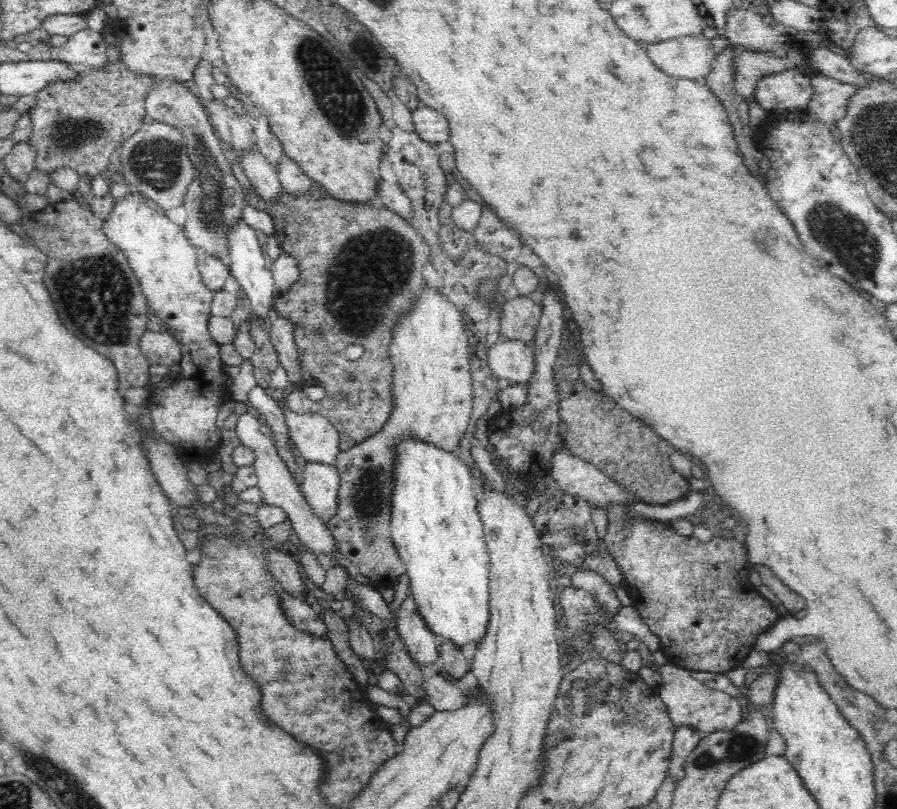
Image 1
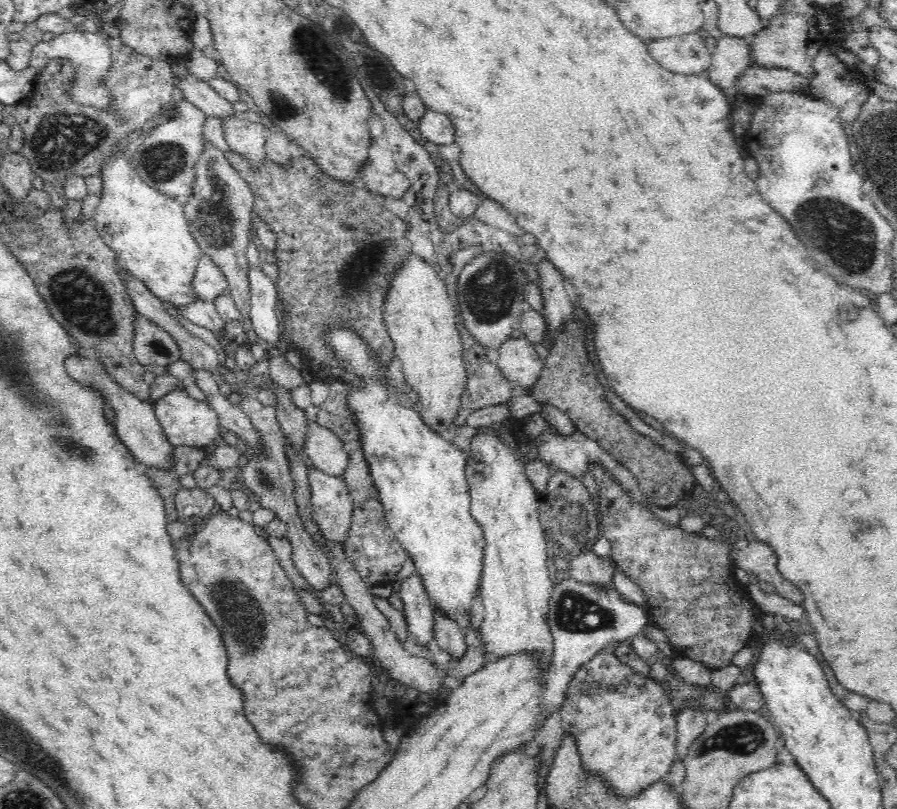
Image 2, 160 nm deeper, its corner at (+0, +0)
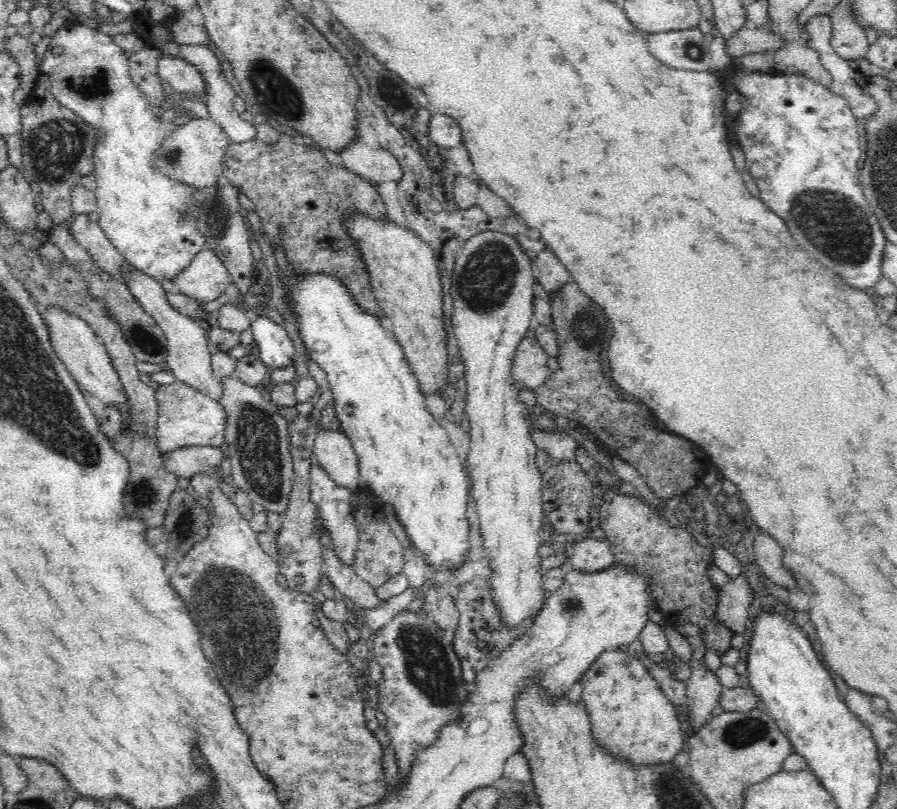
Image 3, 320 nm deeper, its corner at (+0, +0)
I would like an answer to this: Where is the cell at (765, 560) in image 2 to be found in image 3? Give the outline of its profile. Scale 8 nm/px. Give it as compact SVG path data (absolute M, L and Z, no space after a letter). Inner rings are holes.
M758 534L753 545L755 554L754 567L775 585L782 588L796 588L794 576L782 564L782 546L770 538L770 534Z

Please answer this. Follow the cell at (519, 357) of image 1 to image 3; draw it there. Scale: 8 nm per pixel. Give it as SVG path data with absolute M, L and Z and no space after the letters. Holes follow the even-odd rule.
M524 337L519 342L511 364L511 377L521 387L535 391L549 377L548 359L549 354L540 346L536 337Z

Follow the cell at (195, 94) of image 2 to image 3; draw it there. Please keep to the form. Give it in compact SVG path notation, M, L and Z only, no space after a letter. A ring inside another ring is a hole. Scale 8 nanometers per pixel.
M163 54L158 62L158 72L174 87L174 91L205 97L204 77L196 67L179 56Z

